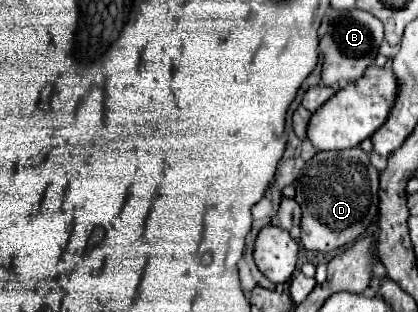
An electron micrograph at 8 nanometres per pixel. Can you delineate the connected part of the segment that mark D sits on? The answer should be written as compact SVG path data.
M359 146L351 150L337 150L337 152L317 152L309 162L305 162L301 170L301 178L295 182L295 200L301 204L303 218L301 218L301 244L307 250L317 252L331 252L347 242L355 242L375 220L377 216L377 188L379 188L379 172L371 166L371 158Z

